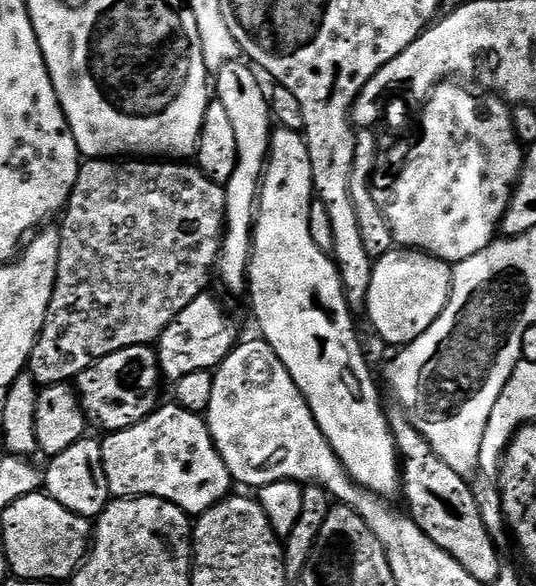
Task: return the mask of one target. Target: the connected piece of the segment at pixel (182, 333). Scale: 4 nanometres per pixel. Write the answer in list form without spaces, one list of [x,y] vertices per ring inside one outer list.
[[[205,290],[166,330],[158,341],[160,358],[160,375],[165,381],[175,382],[178,378],[186,378],[186,374],[194,374],[194,370],[212,370],[232,353],[238,343],[236,324],[227,320],[228,312]]]

